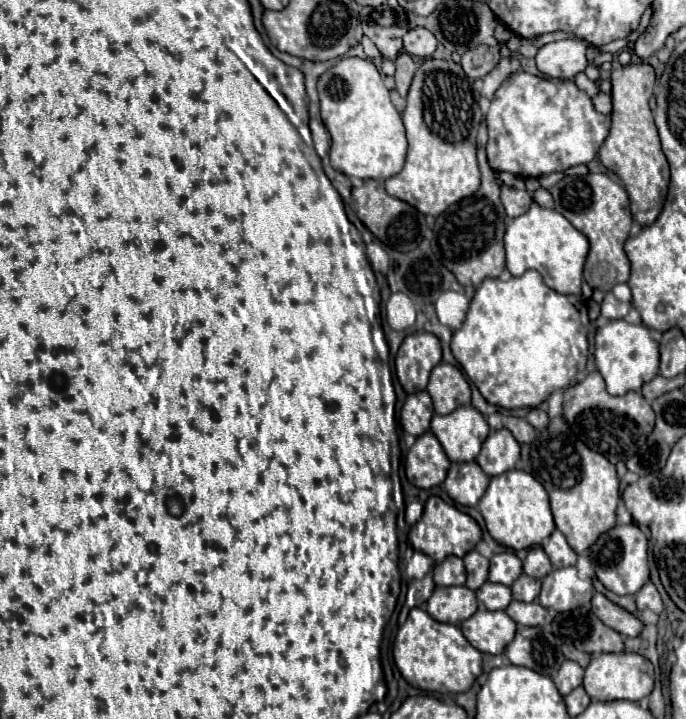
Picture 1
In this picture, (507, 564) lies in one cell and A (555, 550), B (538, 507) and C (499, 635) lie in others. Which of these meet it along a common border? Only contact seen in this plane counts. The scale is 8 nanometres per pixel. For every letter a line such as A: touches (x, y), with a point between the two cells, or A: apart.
A: apart
B: touches (512, 550)
C: apart

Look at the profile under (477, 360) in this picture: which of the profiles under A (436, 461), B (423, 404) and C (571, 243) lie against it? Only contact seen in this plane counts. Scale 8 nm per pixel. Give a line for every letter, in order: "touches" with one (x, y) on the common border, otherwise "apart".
A: apart
B: apart
C: touches (547, 283)

